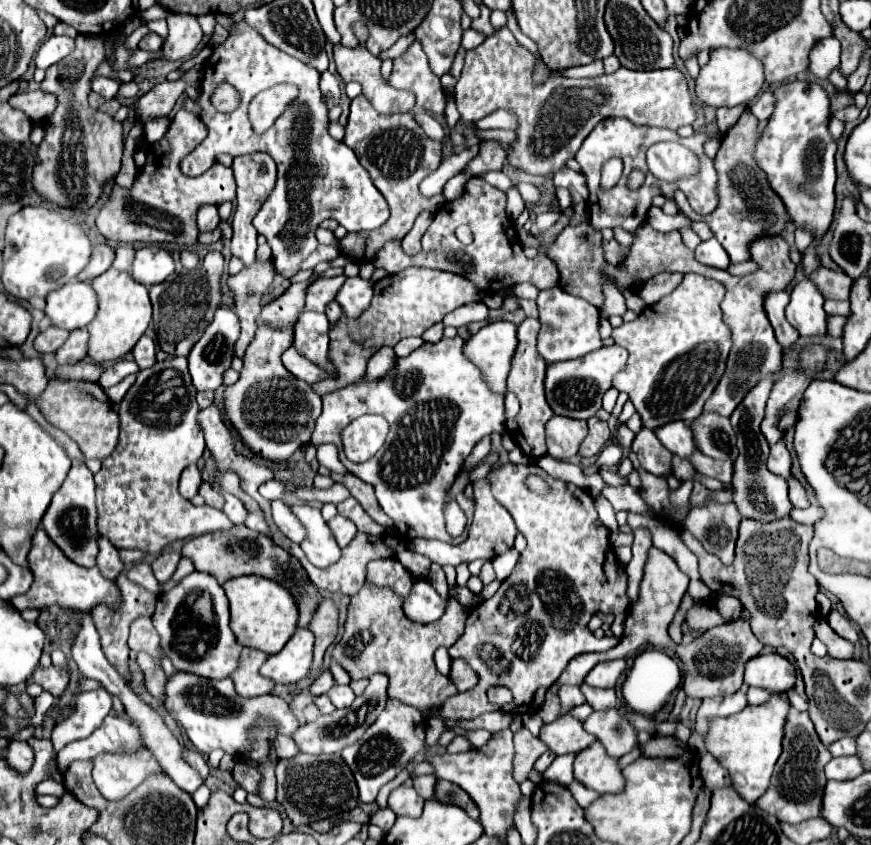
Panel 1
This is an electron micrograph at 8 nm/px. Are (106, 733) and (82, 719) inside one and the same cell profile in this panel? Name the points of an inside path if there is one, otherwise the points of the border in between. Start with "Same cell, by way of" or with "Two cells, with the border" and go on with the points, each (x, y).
Two cells, with the border (56, 755), (68, 743), (90, 736), (99, 728), (103, 720), (113, 713)

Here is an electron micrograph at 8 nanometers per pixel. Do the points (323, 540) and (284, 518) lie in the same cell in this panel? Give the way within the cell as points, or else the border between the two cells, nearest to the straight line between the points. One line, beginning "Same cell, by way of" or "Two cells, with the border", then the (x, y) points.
Two cells, with the border (290, 508), (295, 513), (295, 516), (299, 517), (299, 520), (305, 525), (305, 528), (307, 529), (307, 537), (303, 540), (303, 543), (301, 545)

